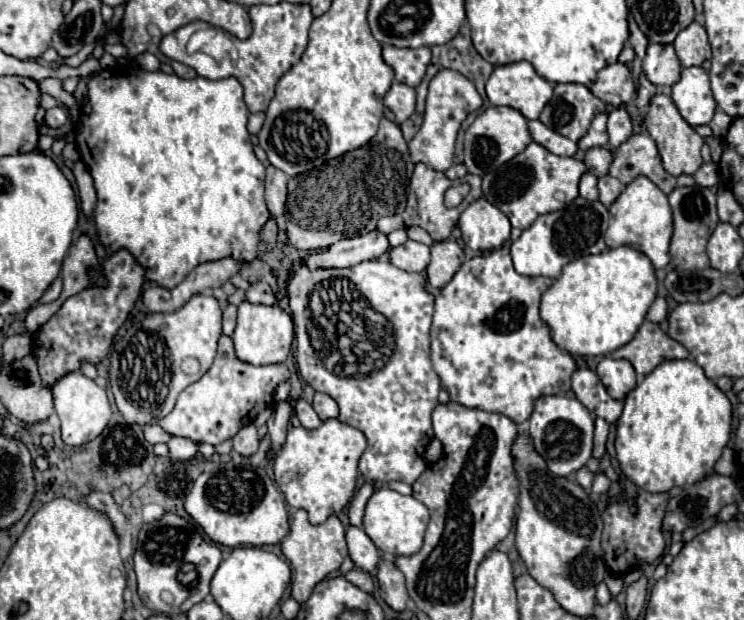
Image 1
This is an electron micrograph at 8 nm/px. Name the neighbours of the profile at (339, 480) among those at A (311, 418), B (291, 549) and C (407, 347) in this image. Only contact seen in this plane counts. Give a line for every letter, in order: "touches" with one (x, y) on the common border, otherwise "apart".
A: touches (310, 429)
B: touches (309, 520)
C: touches (363, 435)

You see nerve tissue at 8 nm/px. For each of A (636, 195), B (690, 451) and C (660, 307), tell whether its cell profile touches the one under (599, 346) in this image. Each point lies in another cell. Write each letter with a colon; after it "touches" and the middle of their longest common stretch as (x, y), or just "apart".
A: touches (639, 251)
B: apart
C: touches (650, 305)

